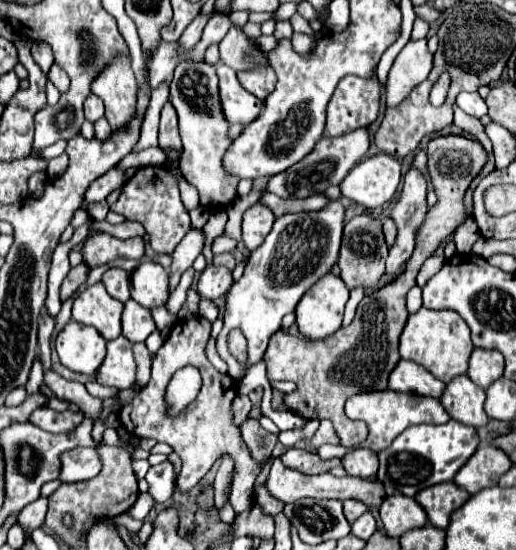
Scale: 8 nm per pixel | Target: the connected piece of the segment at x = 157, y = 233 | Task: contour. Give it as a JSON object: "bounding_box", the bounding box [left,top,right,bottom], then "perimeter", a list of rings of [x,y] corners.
{"bounding_box":[110,165,190,255],"perimeter":[[[162,165],[160,167],[140,167],[138,173],[122,189],[118,201],[114,205],[110,205],[110,211],[120,213],[130,221],[142,223],[146,227],[146,233],[150,235],[152,249],[156,253],[172,255],[174,247],[182,241],[182,237],[186,235],[186,231],[190,227],[190,217],[182,205],[176,177]]]}

